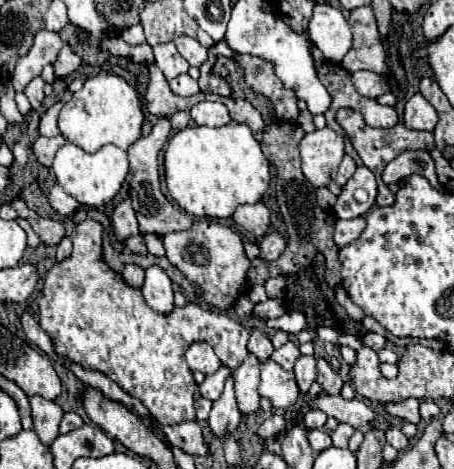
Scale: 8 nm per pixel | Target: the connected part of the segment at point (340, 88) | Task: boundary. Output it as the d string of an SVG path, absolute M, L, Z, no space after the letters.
M325 62L325 64L323 64L323 66L321 66L321 70L319 70L319 80L321 80L321 84L323 84L323 86L325 86L325 88L327 88L327 92L329 92L329 94L331 94L331 106L329 106L329 110L327 110L327 112L325 112L325 114L324 114L327 126L329 126L329 128L335 130L335 132L337 132L337 134L343 136L344 141L345 141L345 153L349 154L349 156L351 156L351 158L353 158L353 160L355 160L355 162L357 162L357 166L361 166L361 164L363 164L363 162L361 162L361 158L359 158L359 156L357 156L357 152L355 152L355 150L349 140L349 137L345 133L342 133L342 129L334 129L334 120L335 120L335 116L337 116L337 110L341 110L341 108L353 108L353 110L357 110L357 112L361 112L361 114L363 114L363 116L365 116L365 120L373 120L373 118L375 118L375 120L387 120L387 128L391 128L391 126L395 126L395 124L397 124L397 112L395 112L395 108L391 108L391 106L381 106L381 104L377 104L377 102L375 102L375 100L371 100L371 98L365 98L365 96L361 96L361 94L359 94L359 92L357 92L357 90L355 90L355 86L353 86L353 82L351 82L351 74L349 74L349 72L347 72L347 70L343 70L343 66L341 66L341 64L335 64L335 62Z

